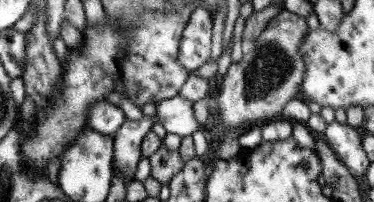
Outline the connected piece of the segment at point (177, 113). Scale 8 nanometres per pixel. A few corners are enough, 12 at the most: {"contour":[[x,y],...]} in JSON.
{"contour":[[180,95],[155,104],[166,133],[182,139],[203,129]]}

